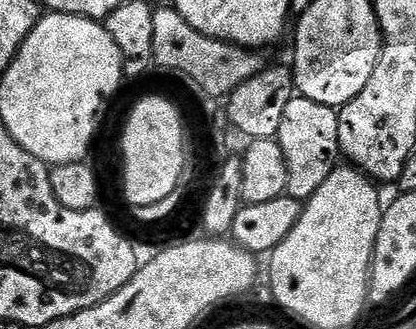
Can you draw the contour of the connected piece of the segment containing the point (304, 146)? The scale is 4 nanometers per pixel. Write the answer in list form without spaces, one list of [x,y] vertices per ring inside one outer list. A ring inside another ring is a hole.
[[[297,97],[289,101],[285,108],[285,118],[281,120],[278,136],[281,153],[285,153],[287,166],[287,194],[292,199],[306,201],[325,185],[325,177],[333,173],[340,162],[339,112],[329,105]]]

